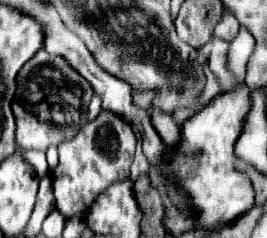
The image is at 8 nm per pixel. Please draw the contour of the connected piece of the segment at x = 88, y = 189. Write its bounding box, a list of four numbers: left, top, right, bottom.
[51,111,133,217]

